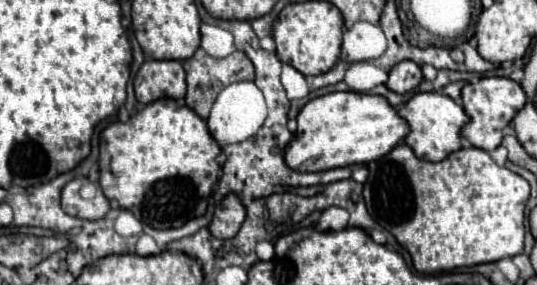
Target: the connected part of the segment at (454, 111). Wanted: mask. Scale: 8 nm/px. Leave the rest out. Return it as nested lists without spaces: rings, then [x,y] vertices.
[[[418,92],[418,94],[414,94],[398,110],[398,116],[404,118],[410,126],[410,132],[406,134],[404,144],[408,144],[418,158],[430,160],[430,162],[440,162],[450,152],[460,148],[460,128],[468,122],[468,116],[464,114],[462,106],[456,104],[452,98],[448,98],[442,92]]]

